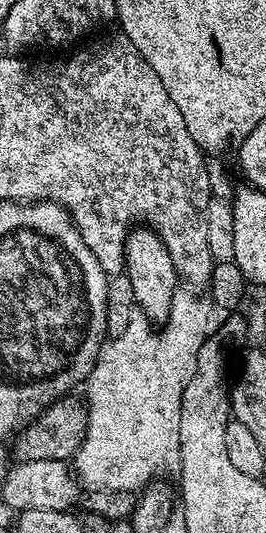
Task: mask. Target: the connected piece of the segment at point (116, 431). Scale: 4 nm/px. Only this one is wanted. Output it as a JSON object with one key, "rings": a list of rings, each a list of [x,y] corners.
{"rings":[[[178,288],[175,296],[171,300],[171,312],[169,318],[163,324],[163,328],[156,334],[154,323],[150,322],[144,314],[134,313],[129,325],[124,329],[124,333],[114,338],[109,338],[101,347],[101,352],[97,356],[97,363],[93,365],[93,370],[89,373],[88,378],[83,383],[84,401],[87,403],[89,411],[89,423],[87,424],[87,432],[85,439],[81,441],[81,448],[75,455],[75,474],[79,479],[82,487],[89,490],[131,490],[140,492],[154,481],[158,476],[169,476],[165,474],[176,475],[181,468],[181,457],[179,456],[179,412],[181,411],[181,401],[183,400],[183,392],[187,388],[187,384],[191,384],[191,380],[197,371],[197,347],[199,345],[199,337],[197,338],[197,298],[193,294],[194,291],[189,288]]]}

